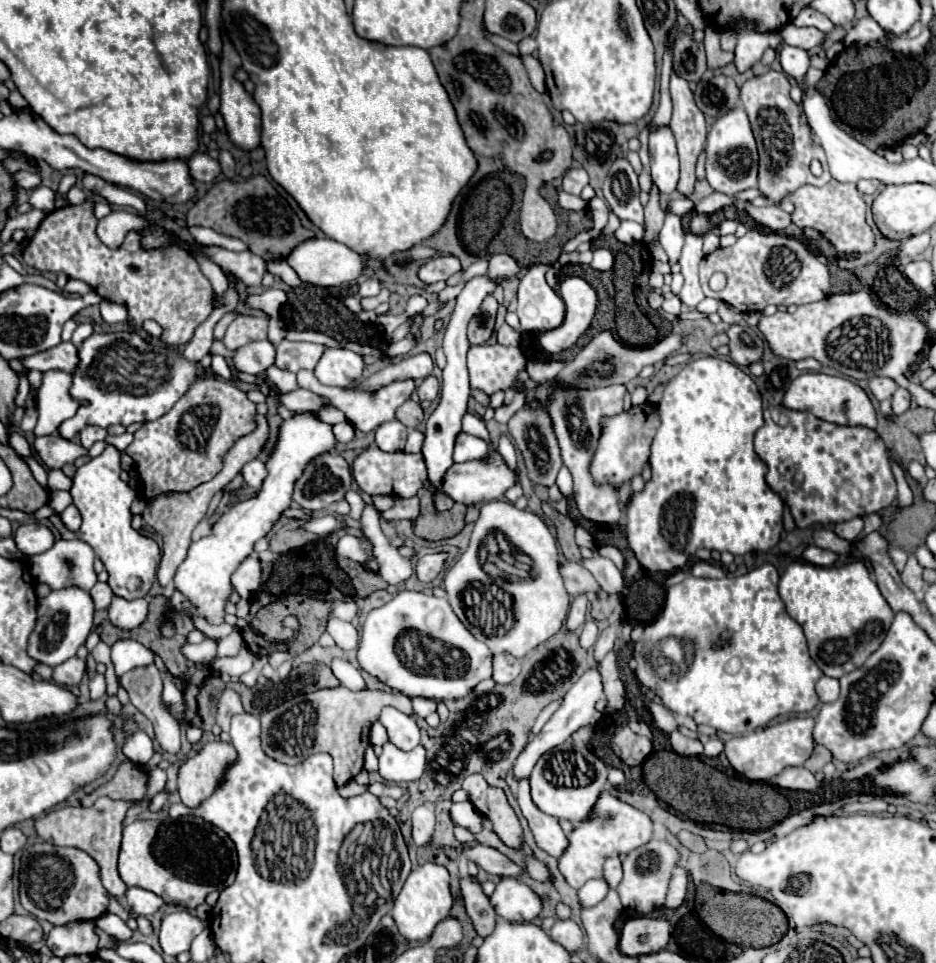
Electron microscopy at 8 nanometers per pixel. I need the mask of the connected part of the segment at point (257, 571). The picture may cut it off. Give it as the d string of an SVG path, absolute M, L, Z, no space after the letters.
M248 557L240 563L236 573L232 575L232 585L240 593L242 599L252 599L254 593L260 587L260 575L262 575L262 561L256 557Z

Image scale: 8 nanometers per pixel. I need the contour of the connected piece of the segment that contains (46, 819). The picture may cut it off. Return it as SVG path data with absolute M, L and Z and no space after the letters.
M98 797L94 805L90 807L62 807L56 811L46 813L44 817L38 817L34 821L34 833L52 845L62 845L62 847L78 847L86 851L98 865L100 865L100 877L102 885L112 897L124 895L126 885L118 875L118 853L120 853L120 843L122 843L122 829L124 829L124 817L130 807L134 807L140 801L112 801L108 797Z

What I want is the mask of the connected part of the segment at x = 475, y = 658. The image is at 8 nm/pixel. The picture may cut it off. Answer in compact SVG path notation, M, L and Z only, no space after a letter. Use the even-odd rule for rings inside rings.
M400 591L400 593L394 595L394 599L390 603L382 605L378 609L372 609L368 613L368 617L366 617L366 621L362 623L362 629L360 629L358 663L364 671L378 677L382 683L404 693L410 699L424 697L424 699L444 701L444 703L466 697L480 681L492 677L492 653L490 653L490 649L482 641L478 641L462 625L462 621L456 617L456 613L452 611L452 607L446 599L436 599L434 595L420 595L418 591ZM408 629L422 631L422 633L426 633L434 639L446 641L448 645L452 645L456 649L464 649L464 653L470 659L470 667L464 673L464 677L440 679L440 677L434 677L434 675L416 675L410 669L406 669L404 663L396 655L396 637L402 631L408 631Z

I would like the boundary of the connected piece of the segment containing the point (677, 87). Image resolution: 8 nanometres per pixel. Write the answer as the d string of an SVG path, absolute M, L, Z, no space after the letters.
M674 71L670 75L670 95L672 95L672 105L674 105L674 113L672 113L672 121L670 121L670 129L676 137L676 145L678 145L678 157L680 157L680 181L678 181L678 193L684 197L690 197L694 193L694 183L696 183L696 175L694 175L694 167L696 167L696 159L700 149L706 143L706 121L704 121L704 113L696 107L692 91L688 87L688 81L678 77Z

